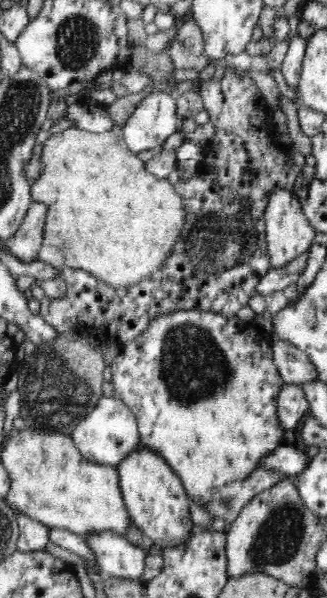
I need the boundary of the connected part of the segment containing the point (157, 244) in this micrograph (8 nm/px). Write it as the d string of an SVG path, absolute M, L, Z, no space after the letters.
M69 127L60 132L51 133L43 144L39 146L39 163L41 170L39 174L29 183L29 193L32 203L43 203L47 207L45 212L44 240L36 260L46 262L59 269L81 269L90 272L95 278L105 281L113 288L119 286L133 286L139 284L145 278L151 276L153 272L163 268L167 256L171 254L173 244L177 242L177 236L183 228L184 200L179 196L178 186L174 186L167 178L157 179L154 174L147 171L144 162L136 154L129 151L127 143L123 140L122 133L113 130L103 130L103 132L87 132L80 128Z

